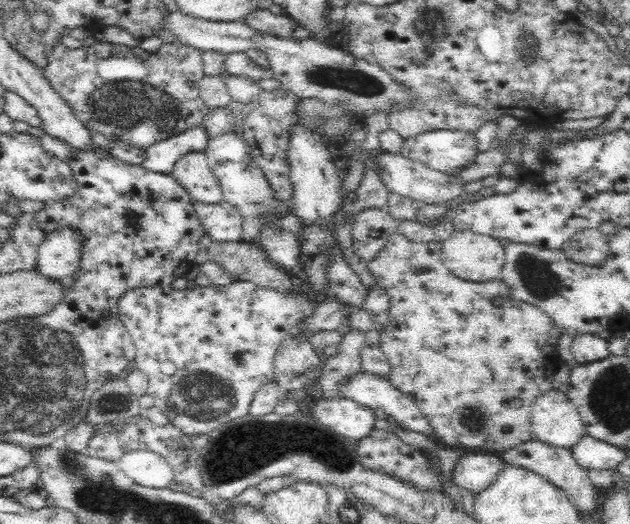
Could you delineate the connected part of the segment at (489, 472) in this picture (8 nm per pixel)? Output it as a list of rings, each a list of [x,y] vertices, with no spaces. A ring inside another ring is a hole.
[[[467,452],[458,458],[451,480],[471,493],[482,492],[495,481],[504,466],[500,456]]]

